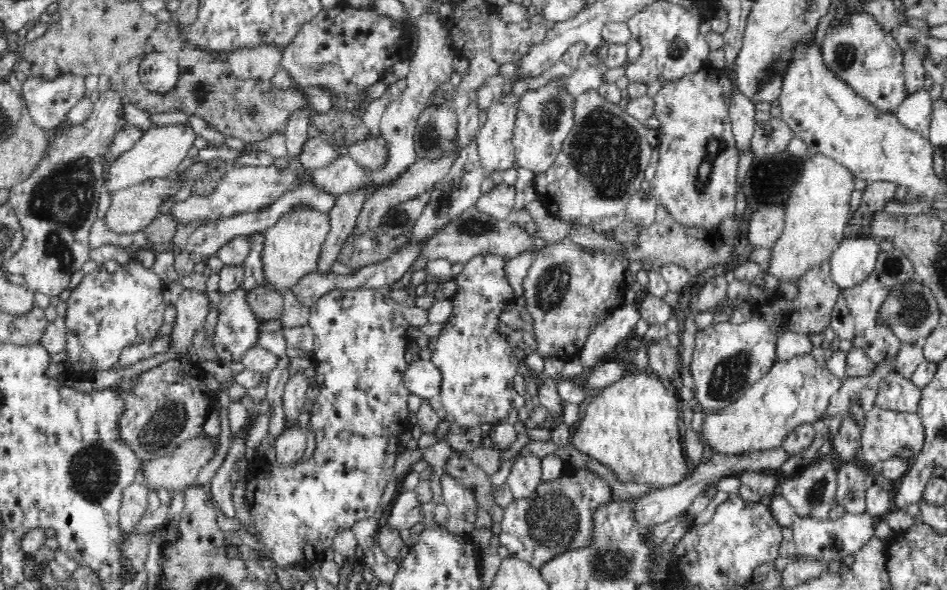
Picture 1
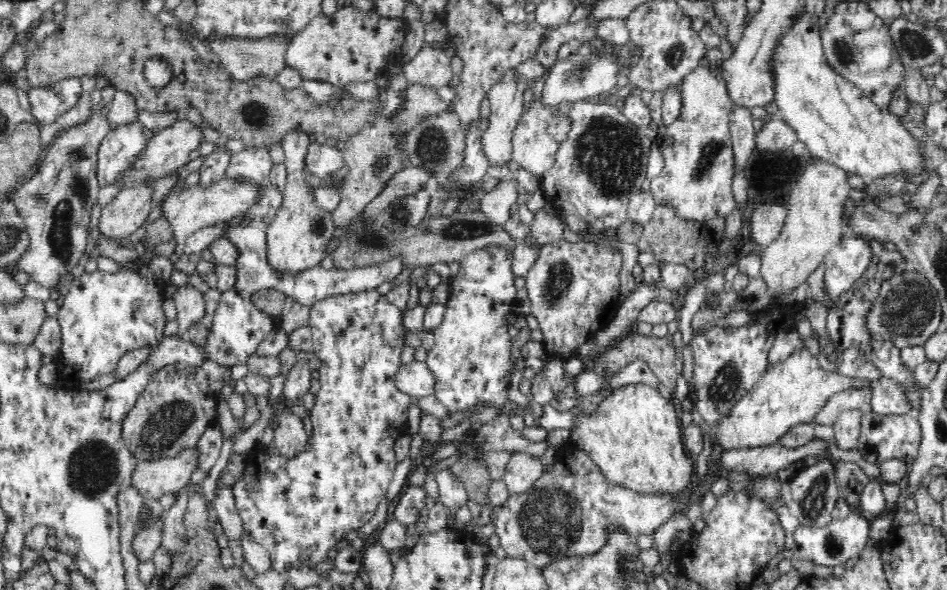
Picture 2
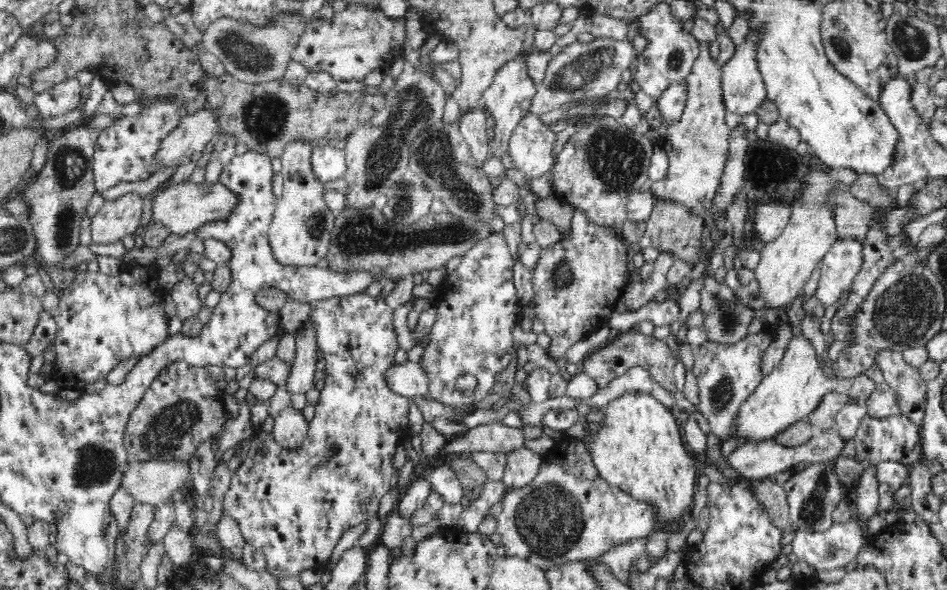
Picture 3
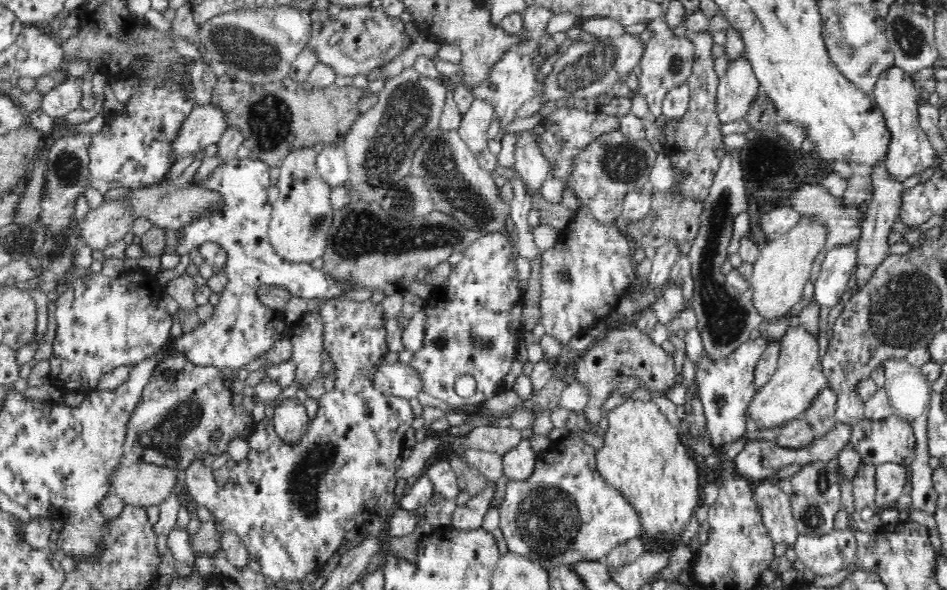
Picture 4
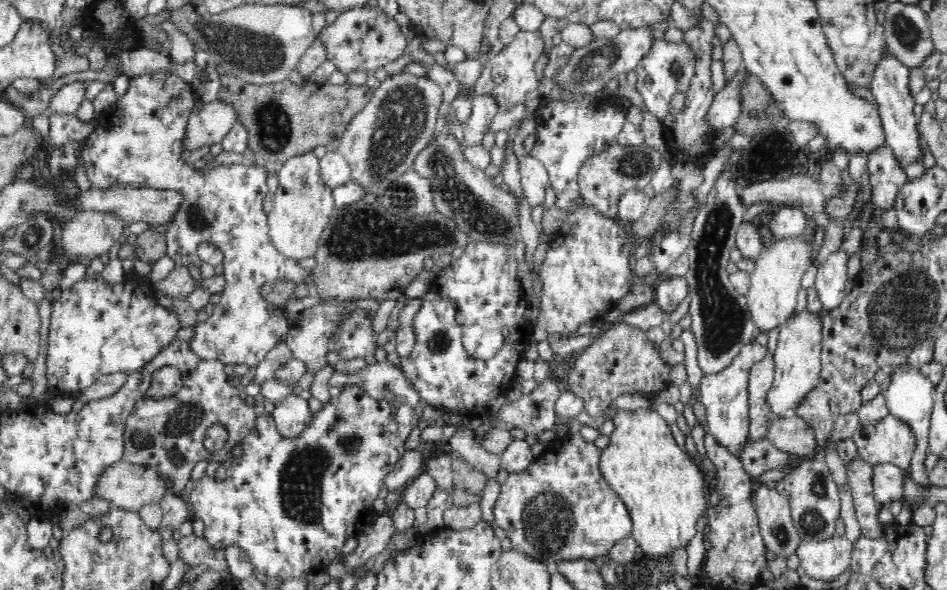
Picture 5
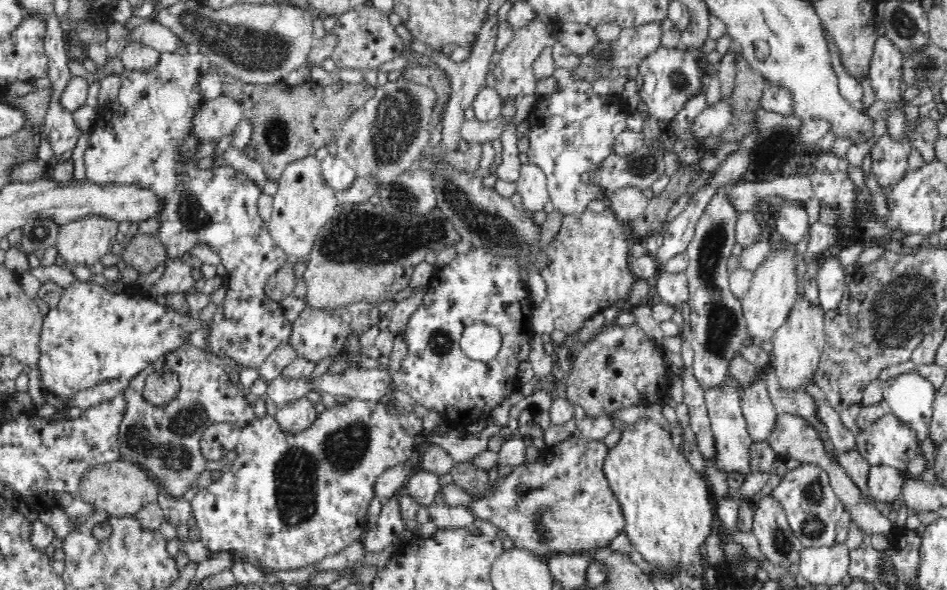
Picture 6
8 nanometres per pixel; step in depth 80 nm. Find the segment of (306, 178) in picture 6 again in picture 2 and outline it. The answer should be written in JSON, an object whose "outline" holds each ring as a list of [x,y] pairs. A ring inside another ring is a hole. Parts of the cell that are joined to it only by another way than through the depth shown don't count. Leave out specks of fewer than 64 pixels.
{"outline":[[[300,125],[295,129],[290,129],[280,142],[288,174],[286,188],[283,191],[282,204],[266,229],[266,256],[269,268],[280,276],[286,276],[286,274],[296,276],[308,268],[319,266],[322,259],[325,258],[326,245],[335,232],[331,213],[314,202],[311,195],[312,186],[306,182],[304,158],[306,158],[309,142],[310,140]]]}

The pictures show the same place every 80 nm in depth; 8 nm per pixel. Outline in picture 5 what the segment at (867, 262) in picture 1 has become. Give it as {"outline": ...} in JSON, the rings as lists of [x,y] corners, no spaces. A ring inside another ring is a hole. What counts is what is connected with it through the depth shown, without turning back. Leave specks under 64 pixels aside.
{"outline":[[[839,249],[831,252],[818,266],[815,289],[826,311],[834,311],[846,296],[844,294],[848,284],[846,268],[848,268],[848,252]]]}

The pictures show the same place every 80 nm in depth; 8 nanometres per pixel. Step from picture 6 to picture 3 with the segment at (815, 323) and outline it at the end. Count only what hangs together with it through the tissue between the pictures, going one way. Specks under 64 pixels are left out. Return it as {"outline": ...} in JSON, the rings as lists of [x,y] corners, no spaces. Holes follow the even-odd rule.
{"outline":[[[804,335],[794,336],[788,342],[782,362],[774,370],[763,375],[752,394],[749,394],[738,407],[728,437],[746,443],[772,440],[774,436],[784,432],[789,425],[807,421],[808,416],[819,407],[820,400],[830,392],[856,395],[858,403],[864,405],[874,388],[874,380],[866,374],[829,378],[820,367],[818,356],[810,341]]]}

